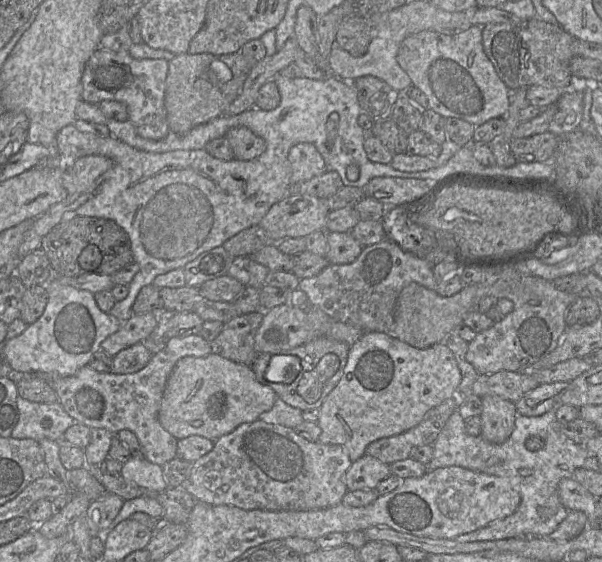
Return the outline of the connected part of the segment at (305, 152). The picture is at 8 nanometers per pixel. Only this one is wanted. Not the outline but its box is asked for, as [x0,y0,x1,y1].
[288,143,328,183]

